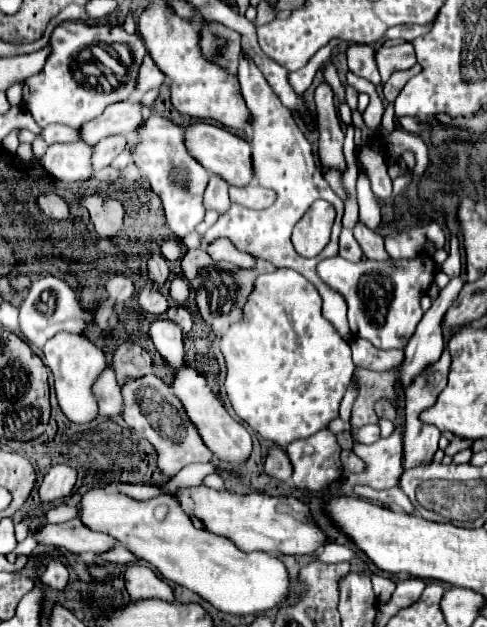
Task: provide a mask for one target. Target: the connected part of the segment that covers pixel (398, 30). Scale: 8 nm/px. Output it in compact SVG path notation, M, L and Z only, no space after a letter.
M431 22L431 24L425 24L425 26L393 26L393 28L385 34L385 38L401 38L401 40L413 42L415 38L423 36L425 32L429 32L431 26L433 26L433 22Z

